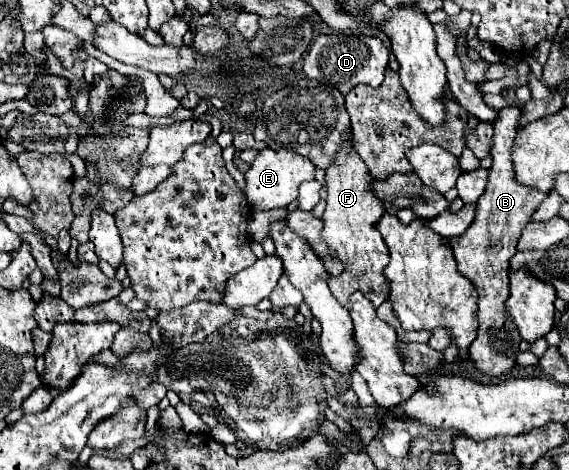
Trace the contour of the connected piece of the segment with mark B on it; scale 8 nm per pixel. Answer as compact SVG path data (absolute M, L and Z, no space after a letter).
M503 108L495 120L495 136L493 136L493 166L489 170L489 182L485 194L477 202L477 214L473 224L465 234L451 238L451 248L457 260L457 268L463 276L467 276L477 290L477 338L469 346L469 358L481 374L499 378L509 374L517 362L521 336L515 330L515 324L507 316L507 298L509 298L509 260L515 254L515 246L523 226L527 226L533 212L547 198L547 194L539 190L531 190L529 186L521 186L515 182L515 172L511 166L511 146L517 136L521 110L519 108Z

